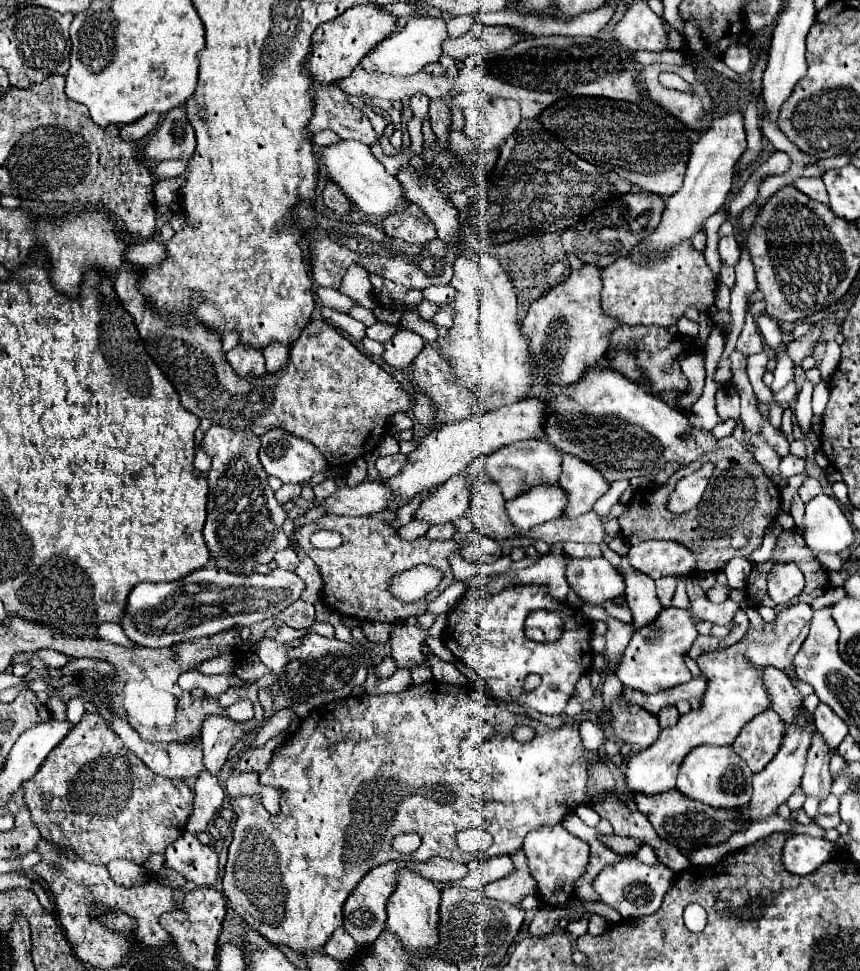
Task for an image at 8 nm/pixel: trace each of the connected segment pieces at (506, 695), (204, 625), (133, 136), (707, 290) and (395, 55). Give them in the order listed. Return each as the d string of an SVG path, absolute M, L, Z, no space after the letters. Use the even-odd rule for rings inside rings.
M514 586L494 596L478 592L478 588L470 588L450 610L448 626L442 632L442 642L458 660L486 680L496 698L504 702L522 700L528 708L542 714L562 714L578 678L592 666L590 632L592 622L588 618L584 618L580 612L576 614L574 608L556 602L544 588ZM540 608L560 612L564 620L564 634L554 644L532 642L524 636L524 620L528 612ZM528 674L538 674L542 678L542 684L532 692L522 690Z
M214 566L200 568L178 582L142 582L128 596L126 618L122 628L130 640L148 648L166 648L178 642L196 640L204 636L214 636L218 632L230 630L232 626L250 626L280 614L304 592L304 580L296 572L276 568L268 574L250 574L238 576L226 570L216 570ZM166 602L170 606L166 606ZM140 612L162 612L162 626L158 632L140 632L136 628L136 614Z
M146 114L144 118L140 118L140 122L134 122L130 126L122 126L120 138L124 142L140 142L144 136L148 136L158 126L158 120L160 120L158 114Z
M680 242L668 252L668 258L652 262L652 266L640 266L630 256L618 258L612 266L602 270L602 308L610 318L616 318L626 326L672 326L684 316L686 308L695 306L706 310L714 302L716 282L704 260L702 252L696 252L690 242Z
M410 16L404 30L392 34L384 42L380 42L362 62L360 66L368 72L376 74L392 74L392 76L410 76L420 72L426 64L436 62L442 54L442 40L448 36L446 22L442 18L432 16Z

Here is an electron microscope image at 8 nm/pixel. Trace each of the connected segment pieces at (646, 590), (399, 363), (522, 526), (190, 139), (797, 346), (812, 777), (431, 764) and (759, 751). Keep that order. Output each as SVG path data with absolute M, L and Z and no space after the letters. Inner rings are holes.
M620 554L620 570L626 576L626 602L632 610L634 626L640 628L646 622L652 622L662 610L662 604L656 596L654 580L632 568L628 554Z
M398 330L388 342L386 342L386 350L382 354L382 358L396 370L404 370L406 366L412 364L414 356L422 350L424 340L422 336L414 334L414 332L406 332L406 330Z
M550 484L550 486L534 486L530 492L520 494L514 500L508 500L506 512L512 524L520 532L526 532L532 526L564 516L566 506L568 496L564 494L564 490L558 484Z
M184 108L170 110L160 126L154 130L146 146L142 148L140 160L150 162L162 162L162 160L190 160L196 148L194 130L186 120Z
M826 320L818 322L810 334L806 334L806 336L802 336L802 338L796 338L796 340L792 340L792 342L786 344L786 348L788 348L788 356L792 358L794 366L800 366L802 360L804 360L806 356L812 354L814 346L816 346L816 342L818 342L818 338L820 338L820 330L822 330L824 322L826 322Z
M816 732L816 738L812 738L812 750L808 750L808 762L806 762L806 770L800 784L806 796L824 800L830 794L830 786L832 786L832 776L828 774L830 754L832 750Z
M438 680L420 684L420 686L410 686L400 694L382 694L382 696L360 696L360 698L344 698L340 702L332 702L328 706L320 706L314 708L310 712L310 716L300 724L298 732L294 732L286 742L284 748L272 754L272 760L268 764L268 770L260 774L260 784L266 786L274 786L274 788L284 788L286 794L280 798L280 812L278 814L270 814L264 806L262 806L262 796L240 796L240 798L232 798L232 810L236 814L234 818L234 826L232 826L232 844L228 848L228 864L224 870L224 896L230 900L232 908L236 914L242 916L242 920L246 920L256 932L260 932L264 938L268 938L268 942L272 944L286 944L288 948L292 948L294 952L306 954L306 952L316 952L322 950L322 946L328 942L328 938L334 934L336 928L342 926L342 906L346 902L346 898L350 896L350 892L356 888L356 884L362 880L362 876L388 860L410 860L410 862L428 862L434 856L442 856L448 860L456 860L462 864L468 864L470 860L476 860L476 854L468 854L462 852L456 844L456 834L460 830L466 828L484 828L494 836L494 846L488 848L486 856L510 856L514 852L518 852L522 848L522 842L526 838L528 832L534 832L538 828L544 826L556 826L562 824L564 818L568 814L572 814L578 806L590 806L594 808L600 818L610 820L614 834L618 836L630 836L636 838L640 844L648 844L654 848L654 852L658 854L658 858L662 860L664 866L668 866L674 872L686 870L690 866L690 860L670 842L664 842L658 838L658 834L652 830L652 824L648 822L648 818L644 818L644 814L640 812L632 812L626 804L622 802L614 802L616 800L616 792L610 794L600 794L596 798L590 796L588 792L588 782L590 782L590 772L592 772L592 764L598 758L596 752L588 752L582 746L582 738L580 738L580 724L578 722L566 722L560 728L550 728L538 720L532 720L528 716L520 716L520 714L512 714L508 710L502 708L494 708L490 706L488 696L484 696L482 692L468 688L468 686L452 686L452 684L444 684ZM518 724L530 724L536 730L536 736L532 742L528 744L520 744L516 742L510 734L512 728ZM404 832L416 832L422 838L422 844L416 852L412 854L402 854L396 852L392 848L392 838Z
M764 710L742 728L732 748L748 762L752 772L760 772L776 754L780 734L784 734L784 722L774 710Z

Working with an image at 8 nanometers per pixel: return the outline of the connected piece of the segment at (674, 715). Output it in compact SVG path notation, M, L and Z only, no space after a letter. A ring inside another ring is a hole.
M664 706L664 710L660 710L660 714L658 714L658 722L662 728L676 726L678 718L680 718L680 714L678 714L676 706Z

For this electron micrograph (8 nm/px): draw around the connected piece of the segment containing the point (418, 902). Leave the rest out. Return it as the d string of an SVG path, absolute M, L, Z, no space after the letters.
M410 866L398 870L398 882L386 904L386 926L396 932L406 950L428 954L428 950L438 942L438 906L440 906L440 890L422 874L414 872Z

